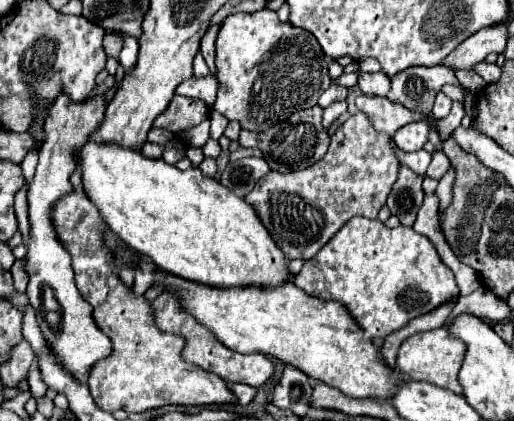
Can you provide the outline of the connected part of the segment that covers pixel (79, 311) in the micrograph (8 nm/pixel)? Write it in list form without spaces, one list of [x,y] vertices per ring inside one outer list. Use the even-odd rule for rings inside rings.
[[[60,94],[52,104],[48,118],[44,122],[46,142],[40,148],[40,164],[36,168],[34,180],[28,184],[28,220],[30,220],[30,240],[24,270],[28,274],[26,296],[36,310],[38,326],[44,334],[44,340],[56,350],[56,358],[76,374],[76,382],[86,382],[92,366],[112,354],[110,338],[92,322],[92,306],[80,296],[74,284],[74,272],[70,266],[70,254],[58,240],[56,230],[52,228],[52,206],[64,194],[72,192],[70,174],[76,168],[76,148],[86,142],[88,134],[100,126],[104,118],[106,102],[102,96],[96,96],[88,102],[72,102],[66,94]],[[50,292],[56,300],[54,308],[46,308],[44,294]]]

